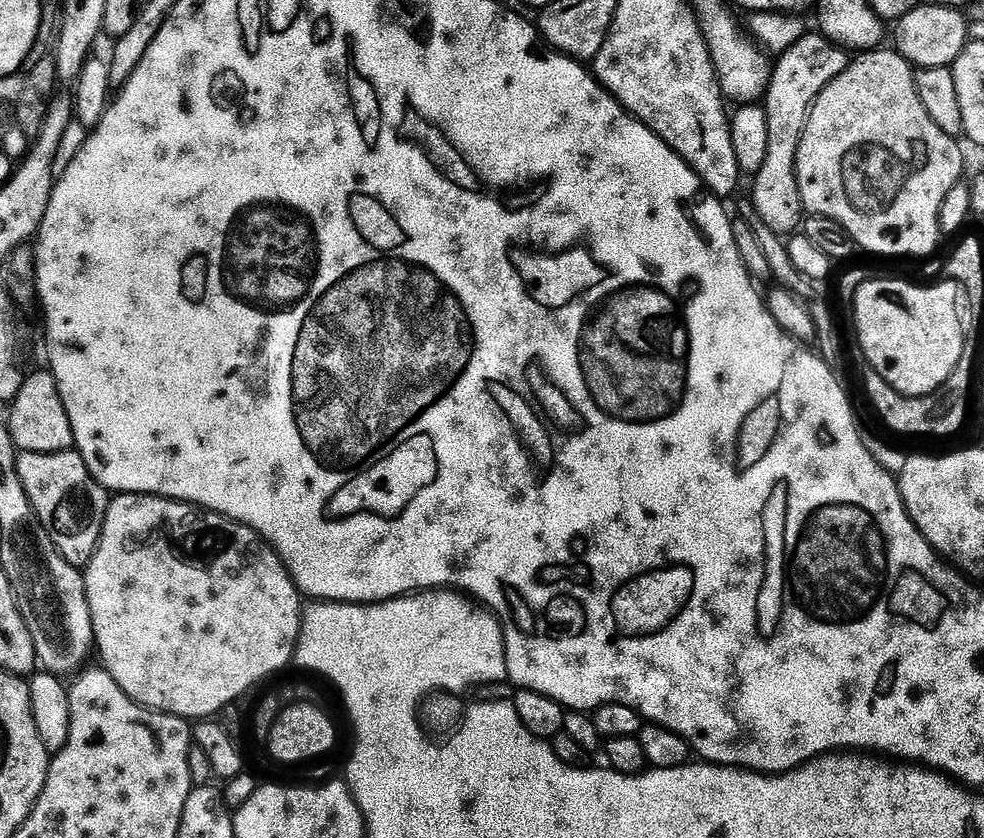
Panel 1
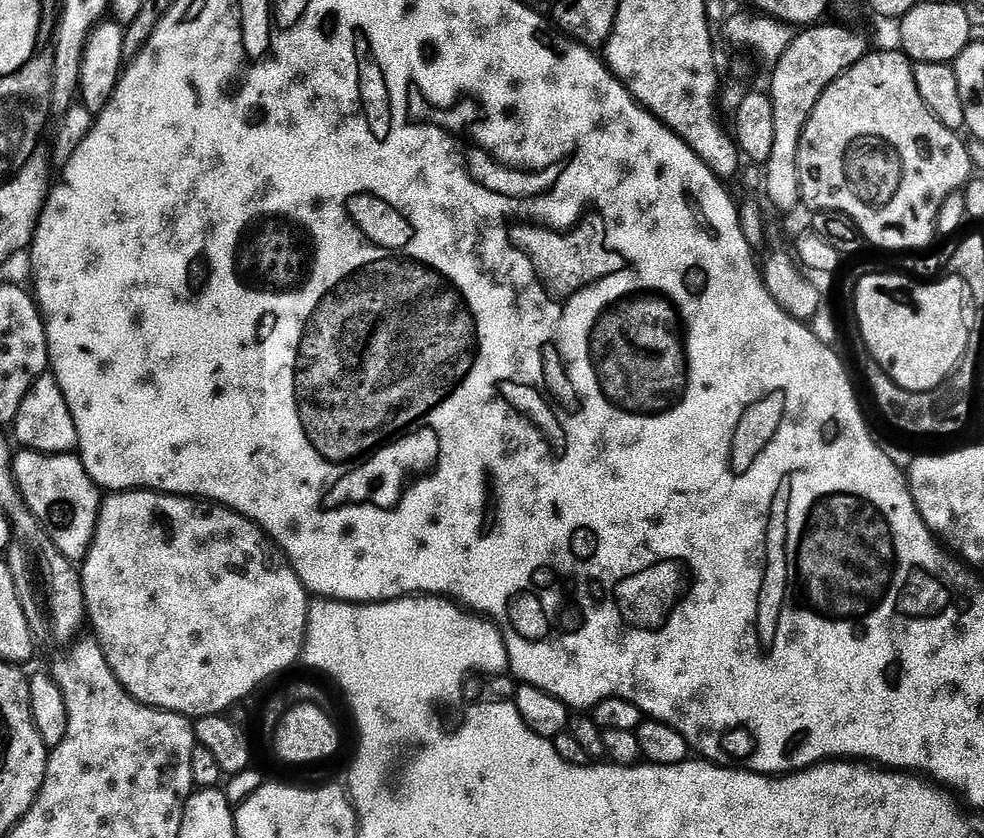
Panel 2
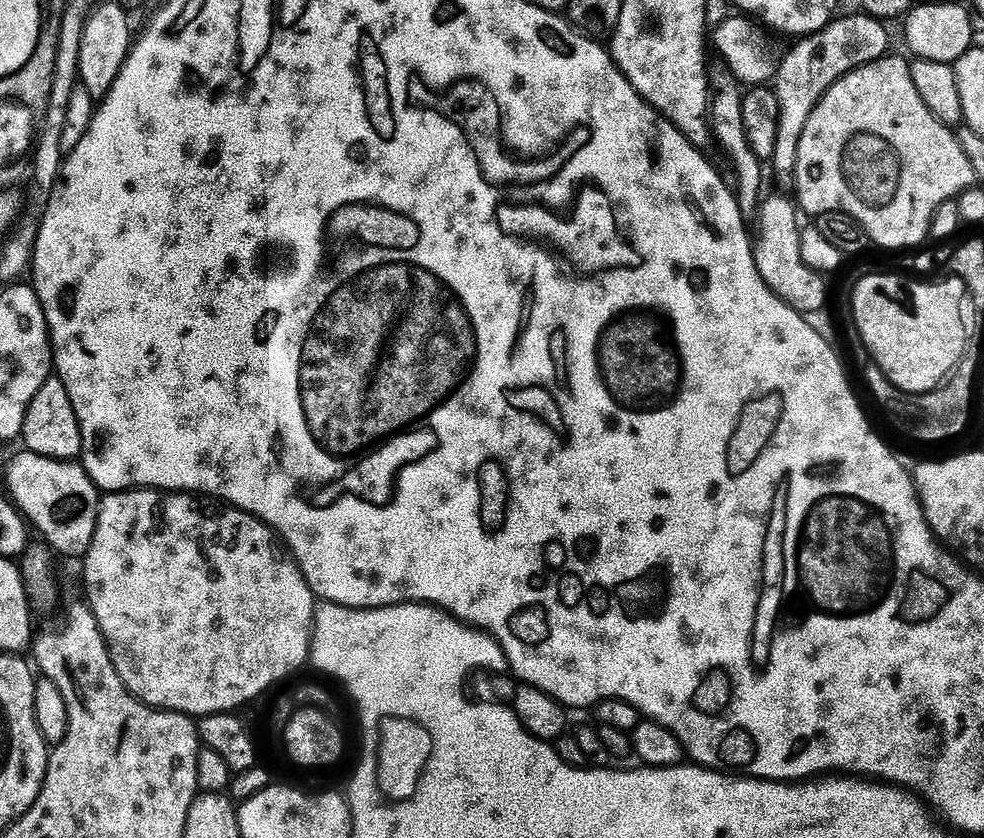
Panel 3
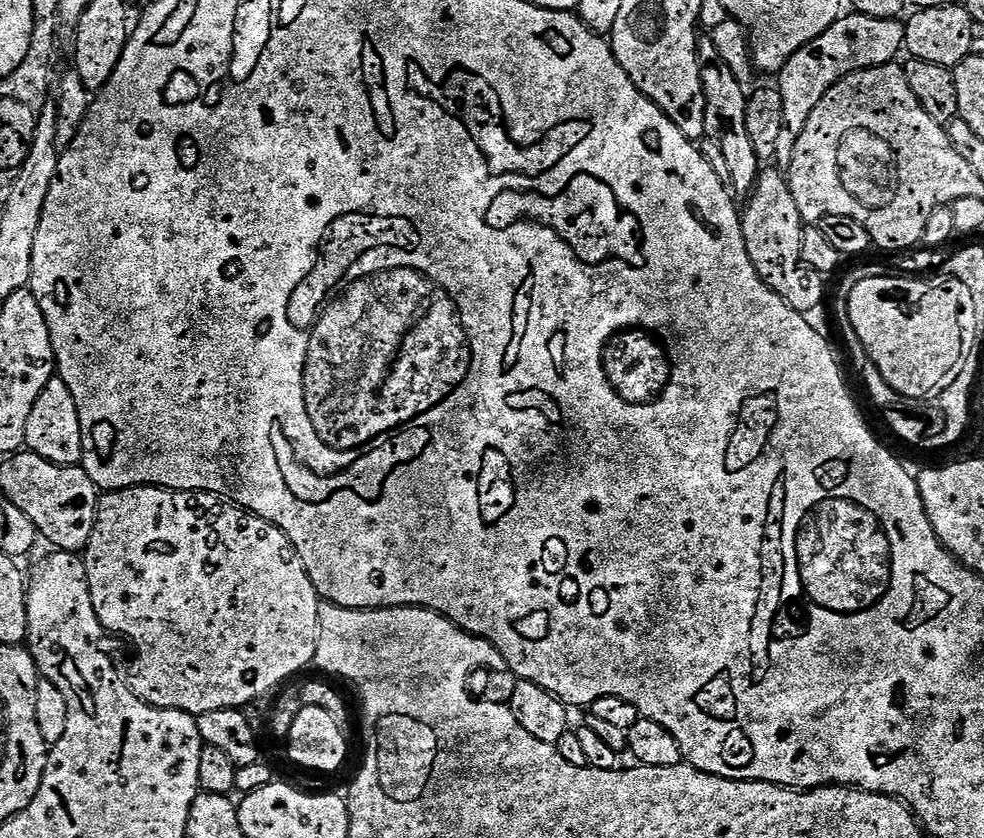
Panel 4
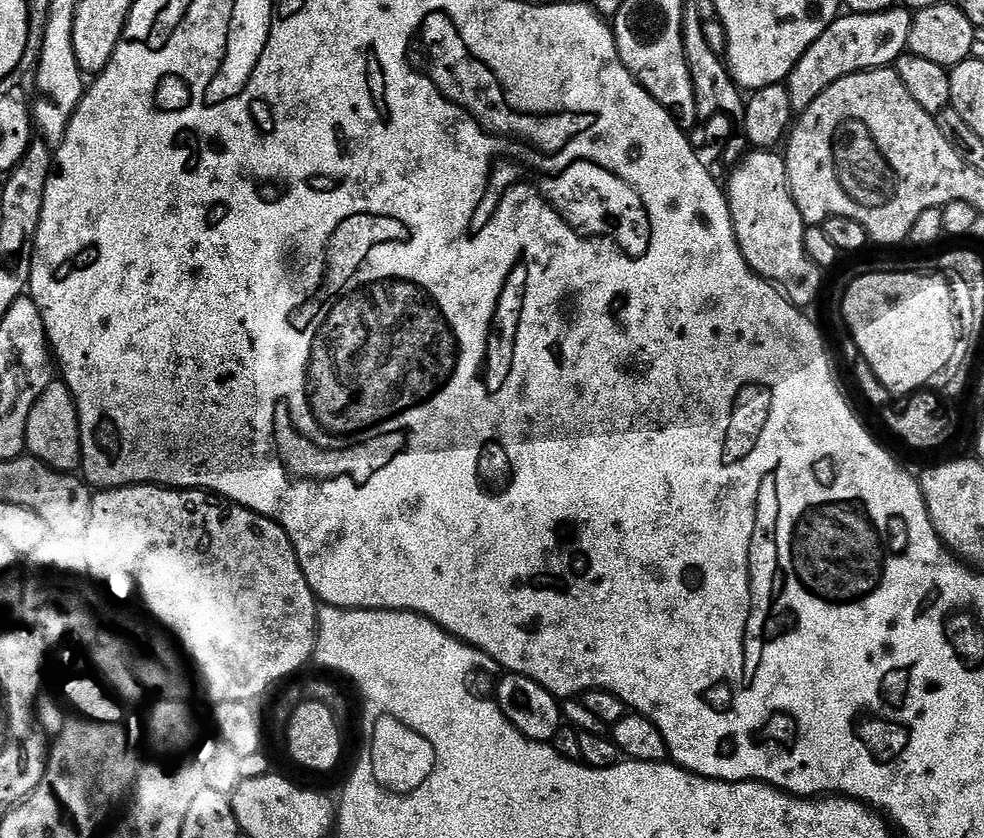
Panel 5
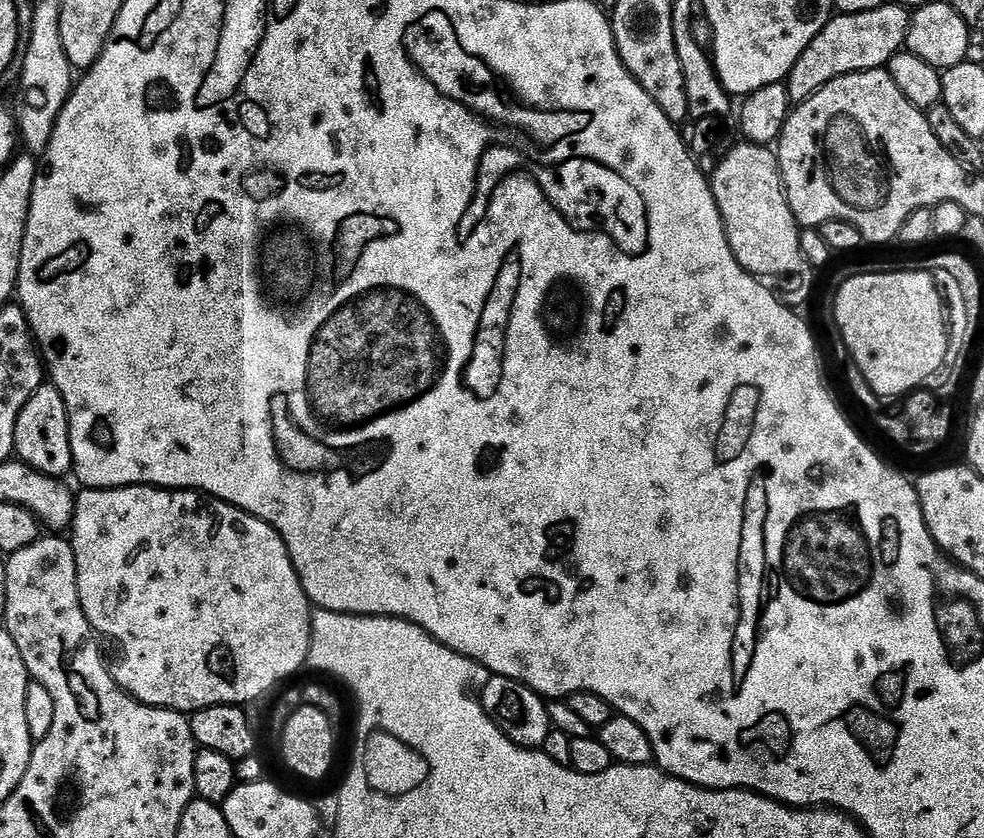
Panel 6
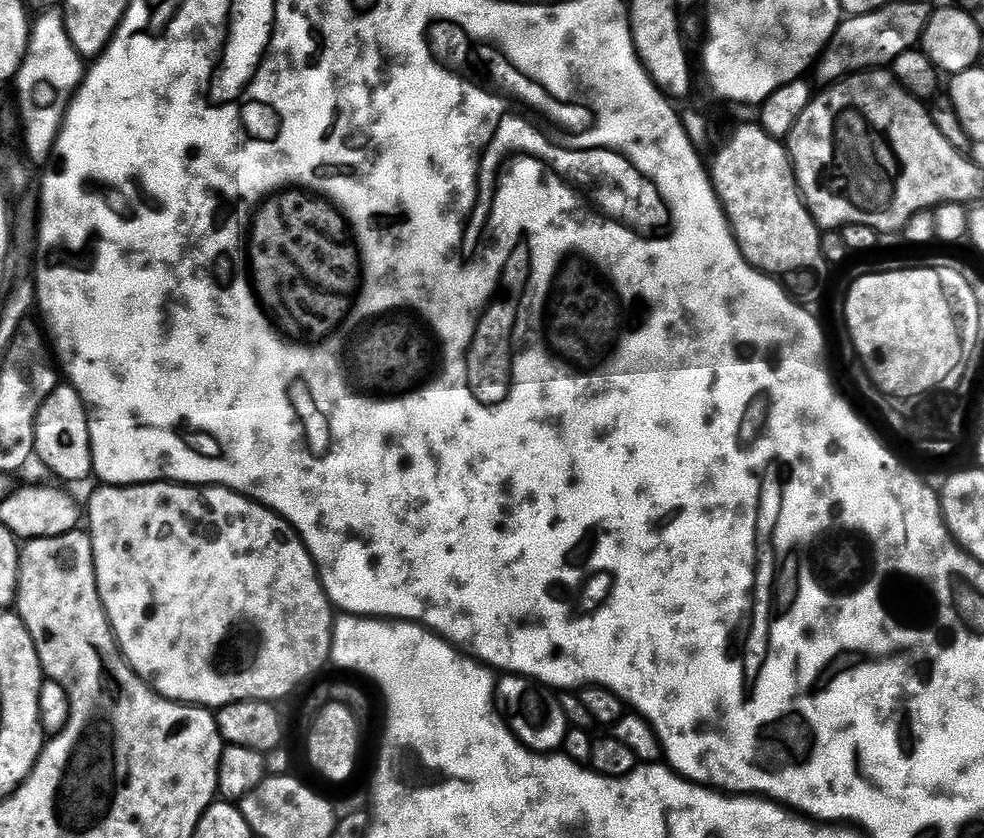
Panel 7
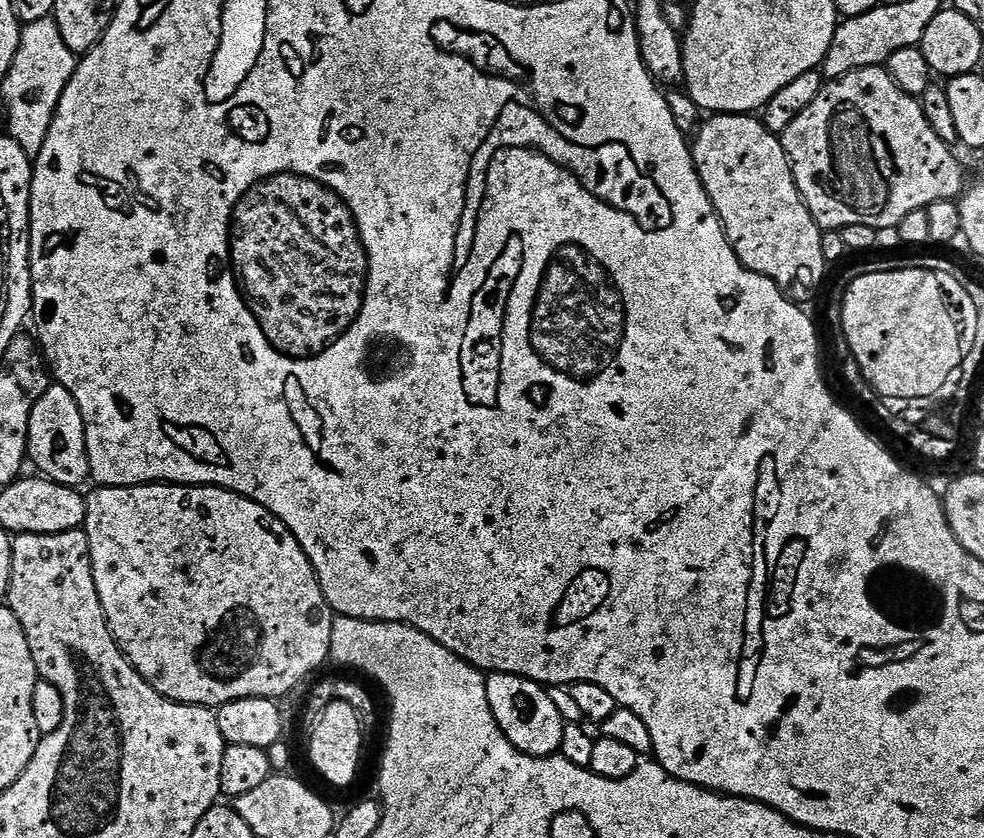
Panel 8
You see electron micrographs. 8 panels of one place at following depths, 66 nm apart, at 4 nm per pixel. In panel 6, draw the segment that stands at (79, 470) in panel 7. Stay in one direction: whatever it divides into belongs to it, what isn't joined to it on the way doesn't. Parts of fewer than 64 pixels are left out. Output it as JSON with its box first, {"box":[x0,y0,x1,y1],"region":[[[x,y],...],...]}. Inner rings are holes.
{"box":[15,382,73,478],"region":[[[45,382],[22,410],[16,427],[15,455],[46,476],[64,478],[73,471],[73,437],[67,402],[55,384]]]}

